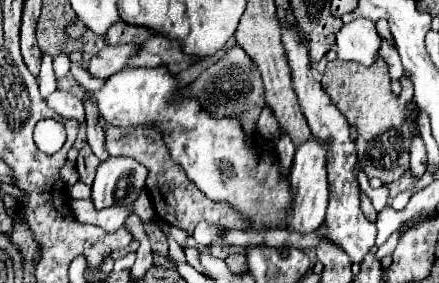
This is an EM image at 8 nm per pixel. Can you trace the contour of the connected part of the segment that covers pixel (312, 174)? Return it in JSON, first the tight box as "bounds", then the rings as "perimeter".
{"bounds":[288,134,330,232],"perimeter":[[[314,134],[296,146],[294,162],[290,168],[290,182],[296,188],[296,204],[292,216],[288,216],[288,228],[294,228],[298,232],[312,232],[312,228],[318,228],[324,222],[326,208],[328,208],[328,172],[326,172],[326,162],[328,162],[328,150],[330,144],[318,140]]]}

